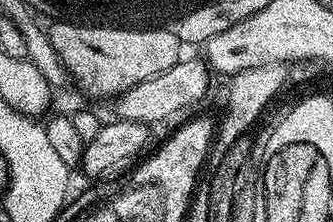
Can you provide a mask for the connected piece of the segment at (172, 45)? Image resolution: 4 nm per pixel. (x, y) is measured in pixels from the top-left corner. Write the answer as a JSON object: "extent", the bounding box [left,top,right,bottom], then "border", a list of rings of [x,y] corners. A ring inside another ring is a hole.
{"extent":[48,21,180,95],"border":[[[59,21],[48,27],[52,49],[66,67],[66,74],[86,91],[94,95],[123,95],[132,85],[148,81],[177,63],[180,58],[178,39],[166,31],[155,34],[129,34],[122,31],[78,31],[69,27],[66,21]]]}

